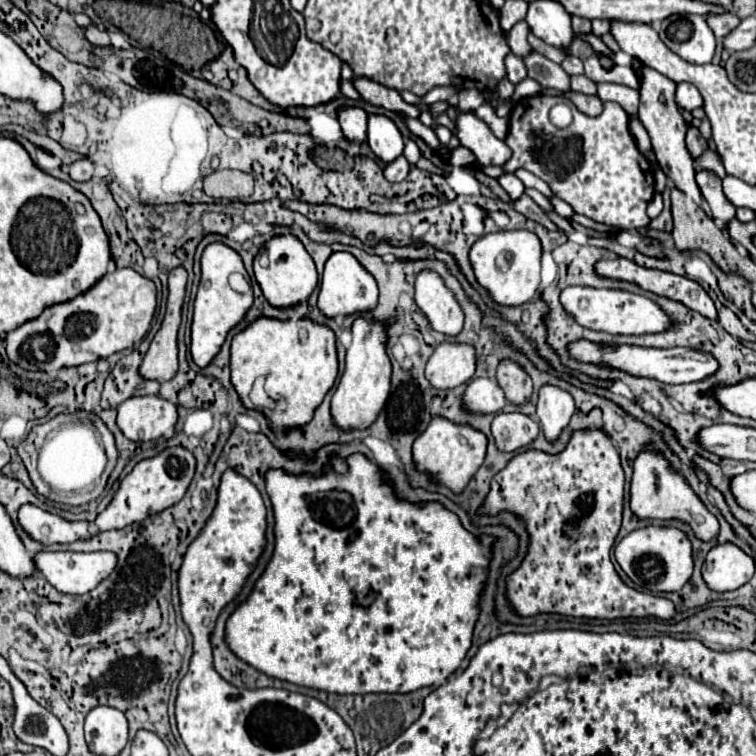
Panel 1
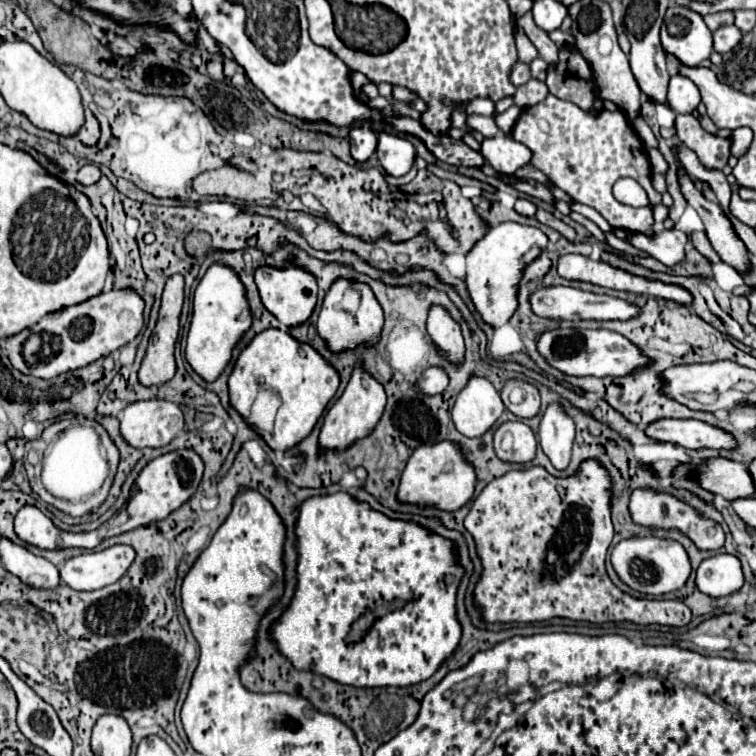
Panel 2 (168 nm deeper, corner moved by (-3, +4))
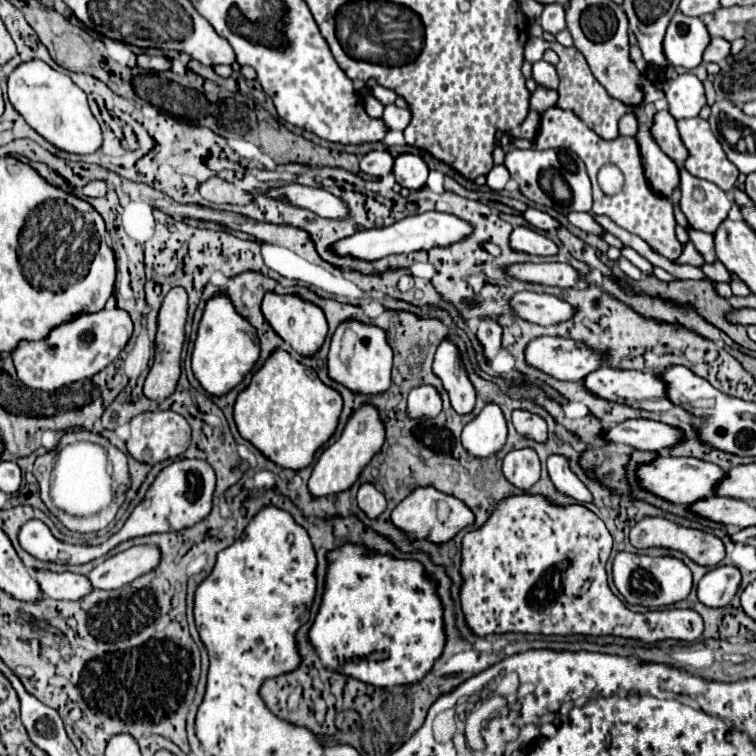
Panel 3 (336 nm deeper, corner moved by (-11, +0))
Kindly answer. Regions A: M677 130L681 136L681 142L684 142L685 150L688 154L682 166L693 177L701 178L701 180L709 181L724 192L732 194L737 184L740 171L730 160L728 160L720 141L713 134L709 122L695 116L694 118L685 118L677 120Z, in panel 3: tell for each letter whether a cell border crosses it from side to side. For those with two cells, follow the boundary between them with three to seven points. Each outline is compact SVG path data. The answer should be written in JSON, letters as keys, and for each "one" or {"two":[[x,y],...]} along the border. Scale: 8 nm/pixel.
{"A":"one"}

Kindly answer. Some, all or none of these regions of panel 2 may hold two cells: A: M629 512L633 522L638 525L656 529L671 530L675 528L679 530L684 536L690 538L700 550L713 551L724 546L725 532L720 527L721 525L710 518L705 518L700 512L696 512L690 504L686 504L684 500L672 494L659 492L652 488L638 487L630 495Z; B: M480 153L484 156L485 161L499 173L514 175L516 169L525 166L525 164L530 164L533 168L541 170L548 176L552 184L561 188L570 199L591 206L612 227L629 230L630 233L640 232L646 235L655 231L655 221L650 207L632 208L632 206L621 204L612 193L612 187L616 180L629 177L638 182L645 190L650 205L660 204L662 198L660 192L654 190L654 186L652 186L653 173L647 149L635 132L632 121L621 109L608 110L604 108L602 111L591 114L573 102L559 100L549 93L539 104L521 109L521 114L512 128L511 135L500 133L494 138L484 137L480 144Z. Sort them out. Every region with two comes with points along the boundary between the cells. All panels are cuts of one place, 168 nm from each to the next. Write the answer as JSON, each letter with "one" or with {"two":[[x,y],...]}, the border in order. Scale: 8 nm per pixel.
{"A":"one","B":{"two":[[510,135],[529,149],[529,163]]}}

